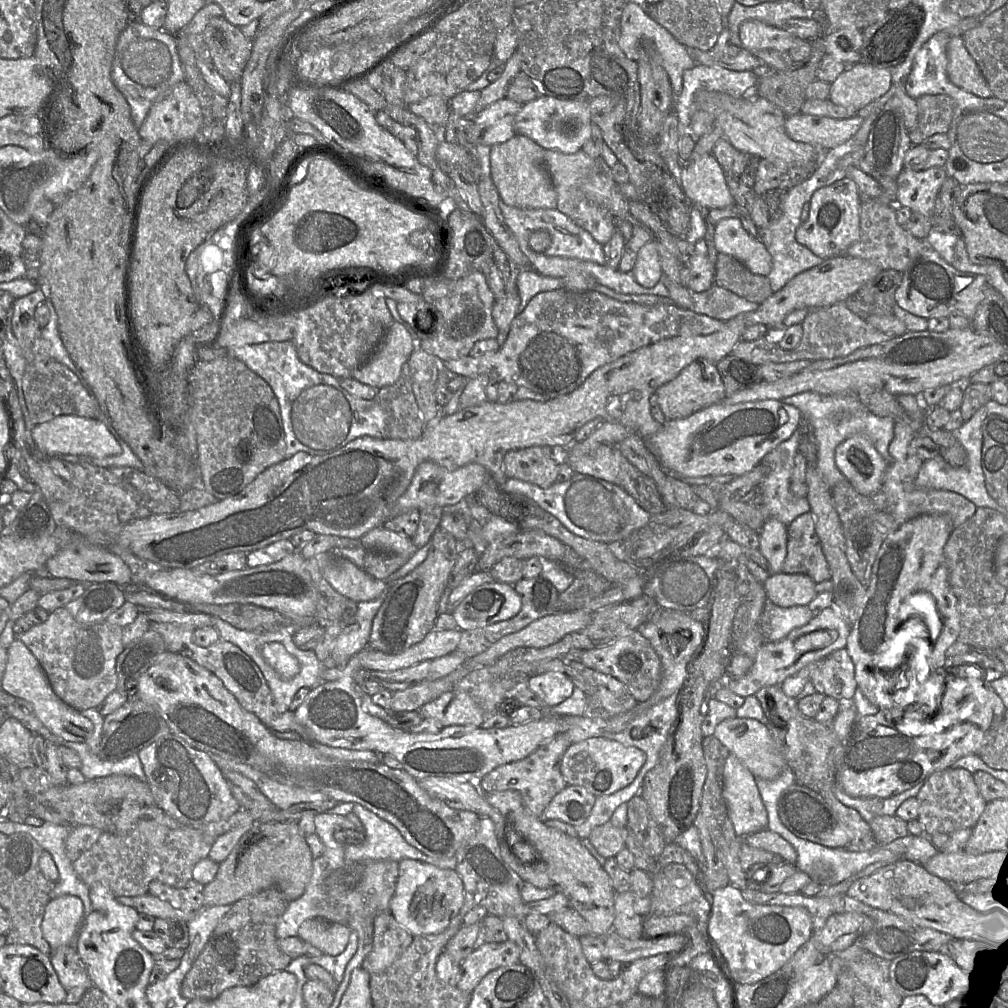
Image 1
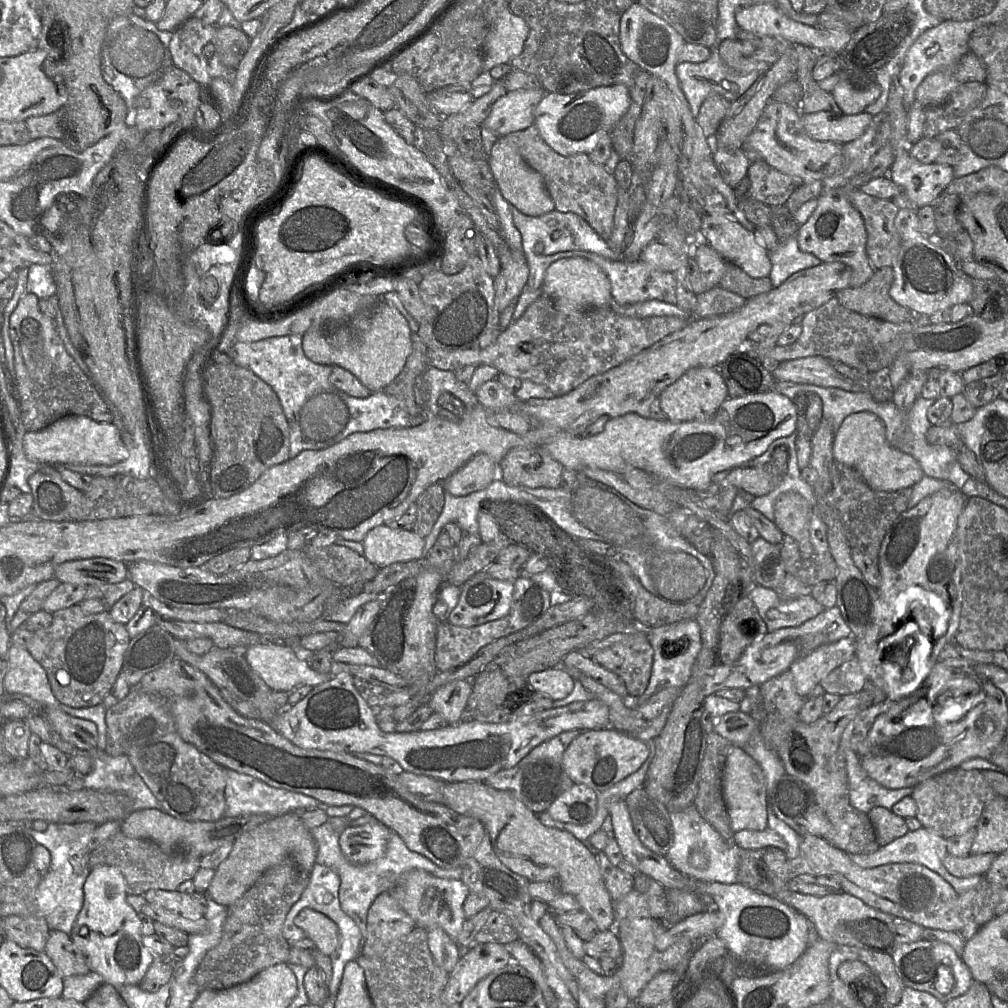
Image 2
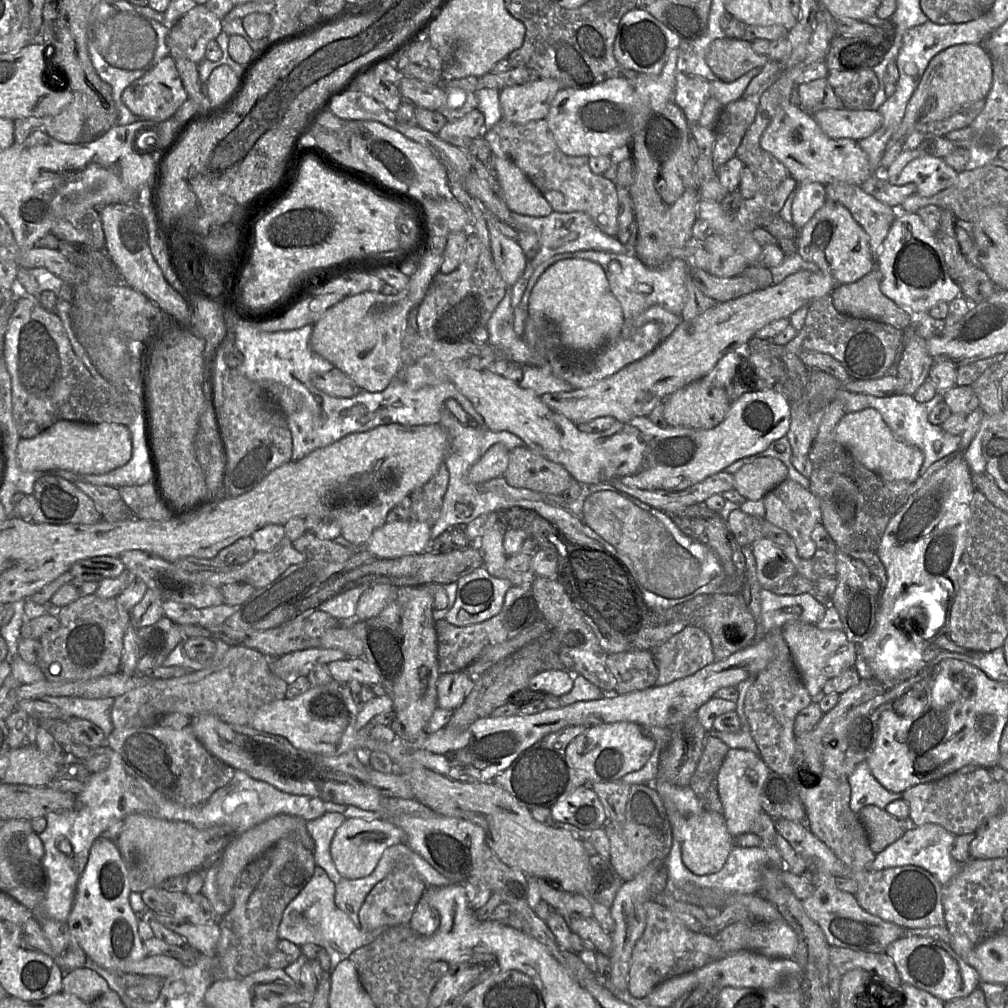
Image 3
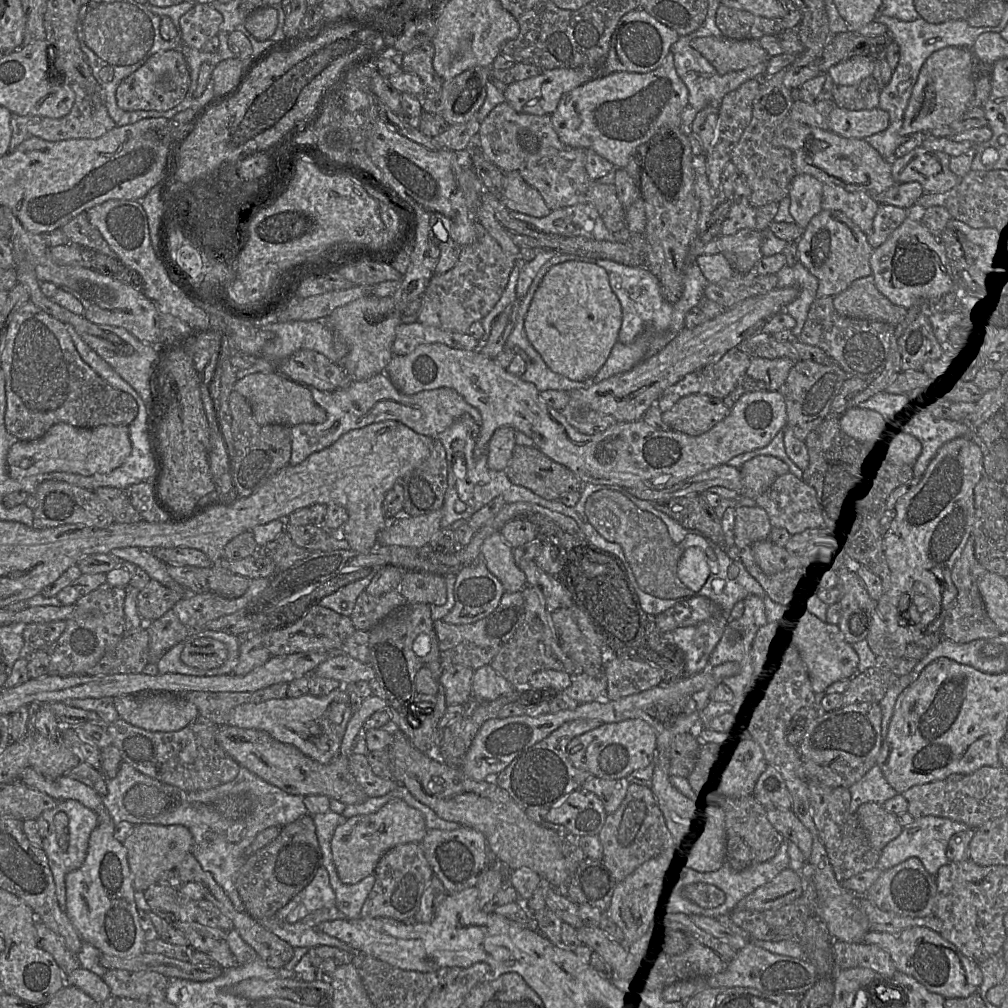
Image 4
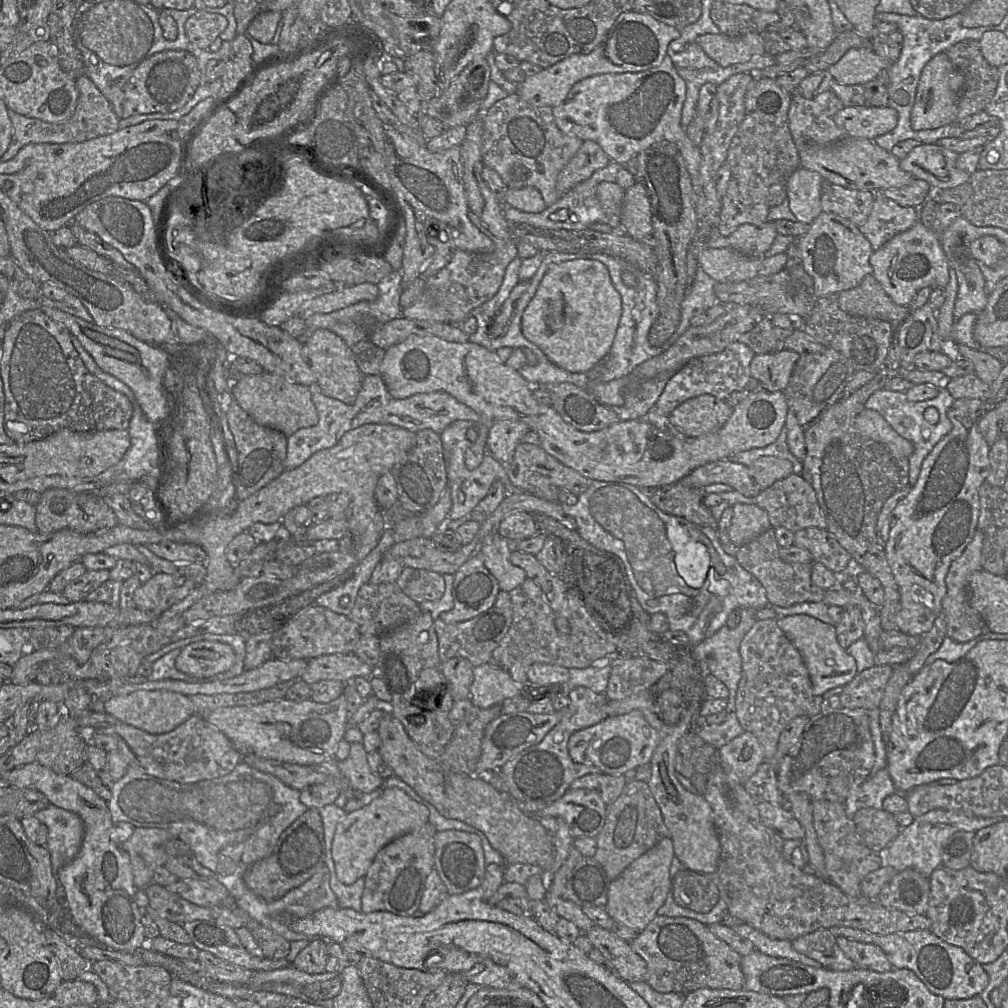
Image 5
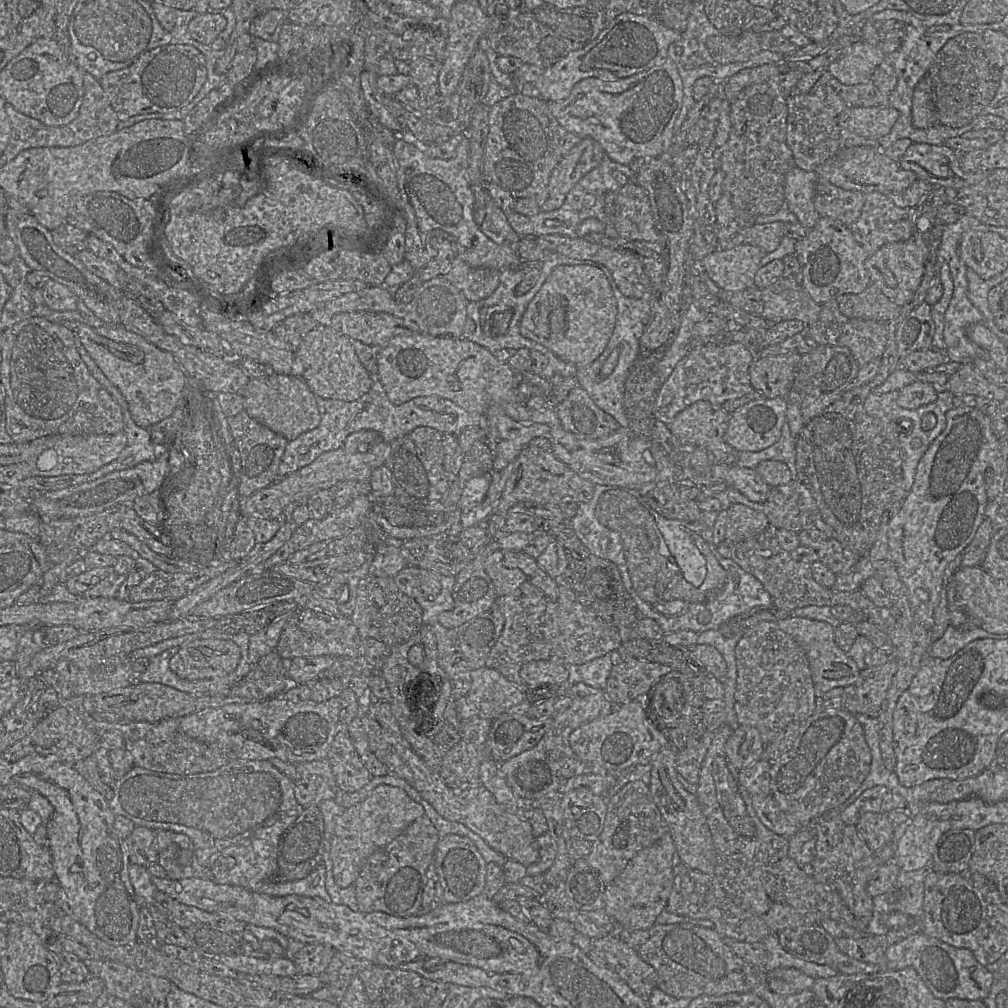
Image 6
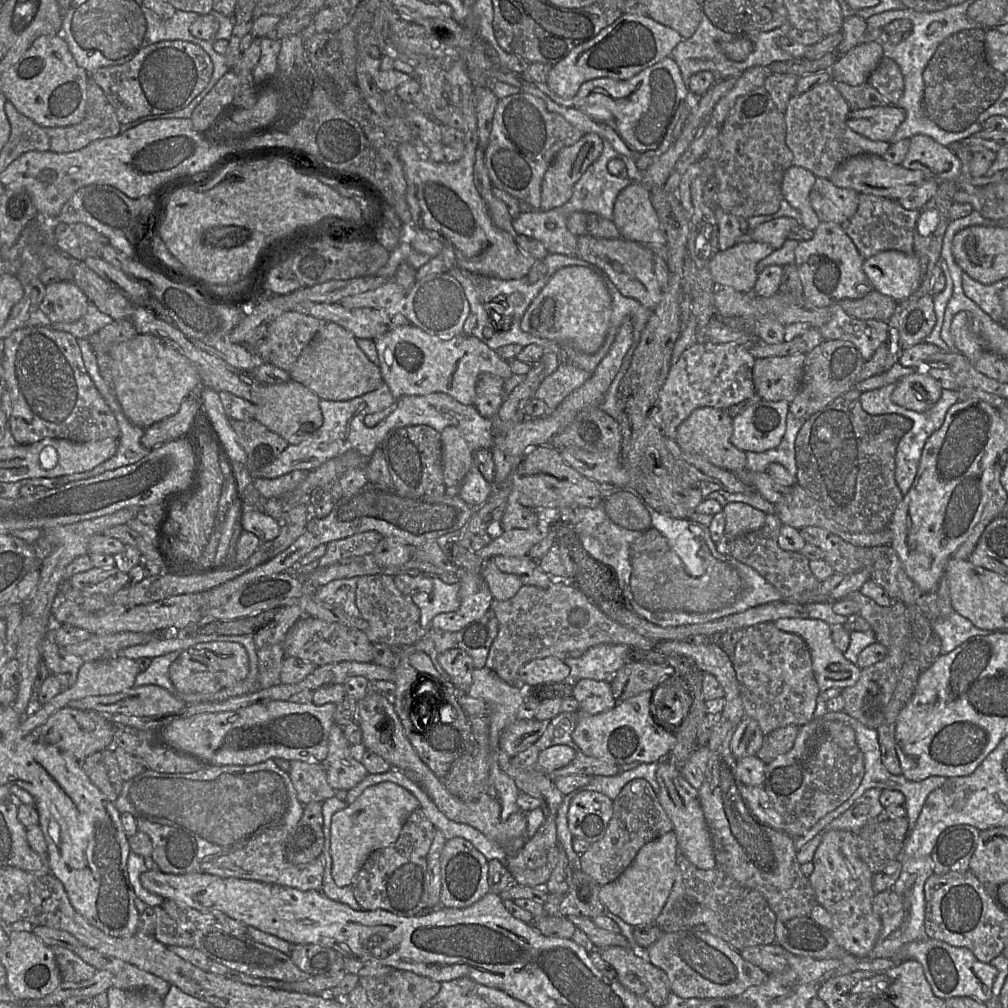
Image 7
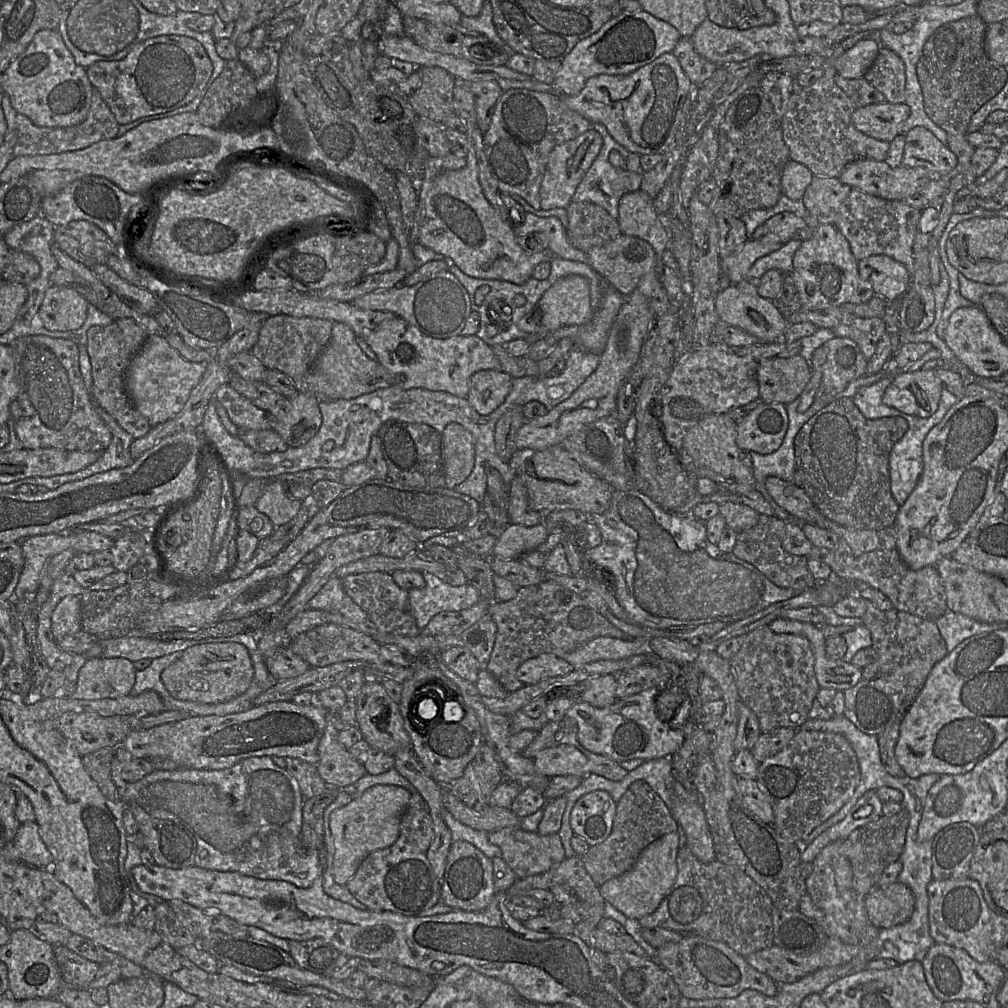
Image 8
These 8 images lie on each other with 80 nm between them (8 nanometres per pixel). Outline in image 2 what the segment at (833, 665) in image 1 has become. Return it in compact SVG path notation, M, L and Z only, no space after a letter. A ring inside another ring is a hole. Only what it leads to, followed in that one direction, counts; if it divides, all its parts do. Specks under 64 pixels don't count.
M852 657L833 671L831 671L819 685L825 693L841 697L864 690L867 678L865 677L858 659Z

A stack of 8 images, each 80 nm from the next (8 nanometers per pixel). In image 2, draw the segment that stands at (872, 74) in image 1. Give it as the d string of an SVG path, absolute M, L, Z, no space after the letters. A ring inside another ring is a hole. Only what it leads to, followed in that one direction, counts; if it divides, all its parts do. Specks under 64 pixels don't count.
M842 77L832 91L834 100L845 115L855 115L865 111L881 95L881 87L874 84L868 89L858 90L846 77Z

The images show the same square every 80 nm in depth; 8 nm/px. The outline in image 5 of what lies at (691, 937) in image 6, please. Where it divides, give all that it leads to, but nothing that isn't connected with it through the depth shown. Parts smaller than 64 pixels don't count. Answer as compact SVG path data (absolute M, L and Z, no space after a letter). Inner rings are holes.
M657 915L648 926L630 942L630 946L647 964L646 982L660 993L688 994L697 989L744 990L745 978L741 970L742 956L726 942L717 938L706 926L697 920L686 917Z

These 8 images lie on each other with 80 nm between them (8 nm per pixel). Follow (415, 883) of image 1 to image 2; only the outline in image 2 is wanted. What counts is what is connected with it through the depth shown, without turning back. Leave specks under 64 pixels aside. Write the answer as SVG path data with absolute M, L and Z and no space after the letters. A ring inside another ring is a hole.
M413 869L398 880L392 892L416 927L426 930L439 927L455 941L466 921L463 905L469 895L461 879L442 879L424 870Z

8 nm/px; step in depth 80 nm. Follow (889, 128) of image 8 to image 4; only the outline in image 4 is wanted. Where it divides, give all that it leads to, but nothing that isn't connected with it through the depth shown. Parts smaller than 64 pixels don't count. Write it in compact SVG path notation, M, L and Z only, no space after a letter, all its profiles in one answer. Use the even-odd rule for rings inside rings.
M835 107L829 115L829 130L845 138L865 139L882 131L890 124L890 114L879 107L847 110Z

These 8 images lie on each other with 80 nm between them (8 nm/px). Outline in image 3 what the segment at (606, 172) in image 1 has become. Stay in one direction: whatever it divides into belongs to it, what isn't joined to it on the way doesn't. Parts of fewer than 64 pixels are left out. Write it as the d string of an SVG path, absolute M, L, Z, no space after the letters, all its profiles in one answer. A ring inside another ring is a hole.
M501 119L492 128L484 130L483 137L497 157L512 160L538 188L553 211L588 214L598 228L607 235L618 234L617 184L604 175L595 174L589 166L589 157L569 156L558 147L546 119L516 124Z

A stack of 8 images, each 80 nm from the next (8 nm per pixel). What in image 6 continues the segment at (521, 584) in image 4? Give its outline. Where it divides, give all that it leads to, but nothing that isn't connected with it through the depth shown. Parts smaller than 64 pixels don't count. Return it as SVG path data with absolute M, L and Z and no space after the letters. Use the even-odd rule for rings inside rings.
M495 551L488 556L484 569L493 582L498 596L513 593L521 584L527 581L527 576L518 568L507 568L503 564L504 552Z

